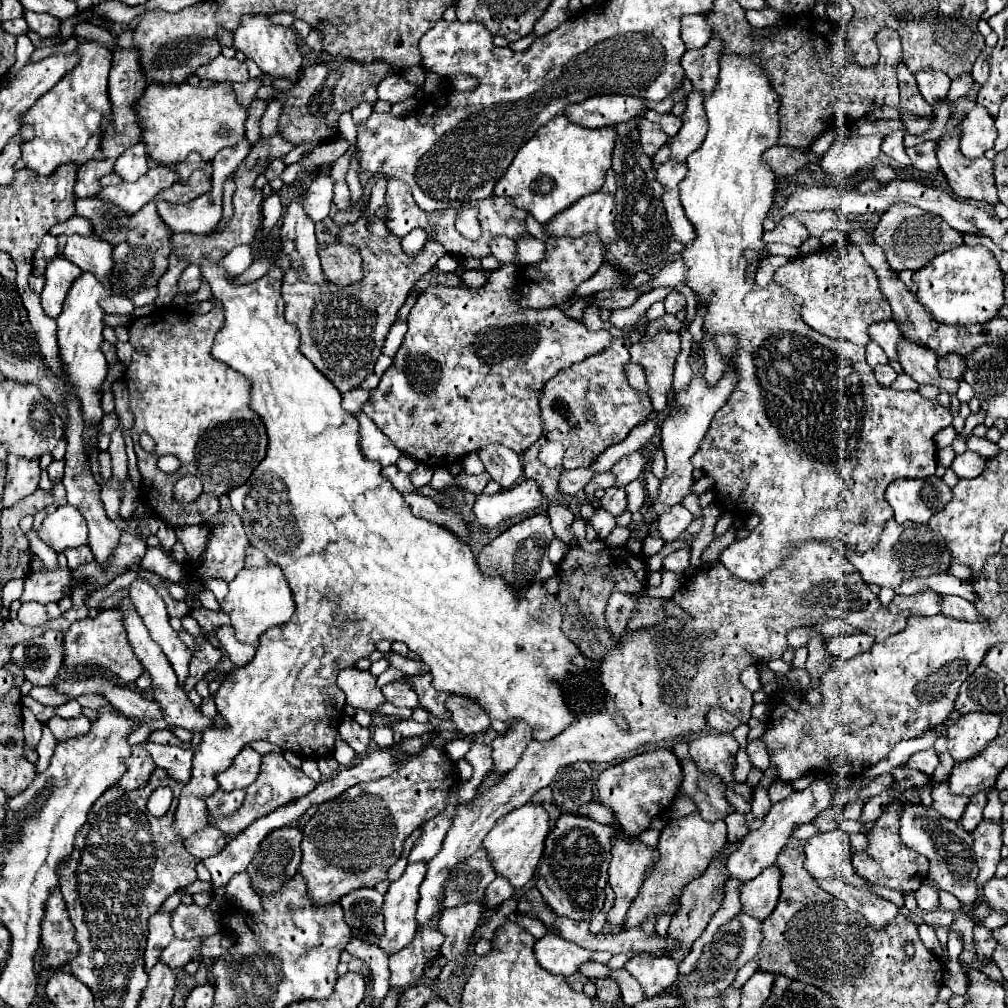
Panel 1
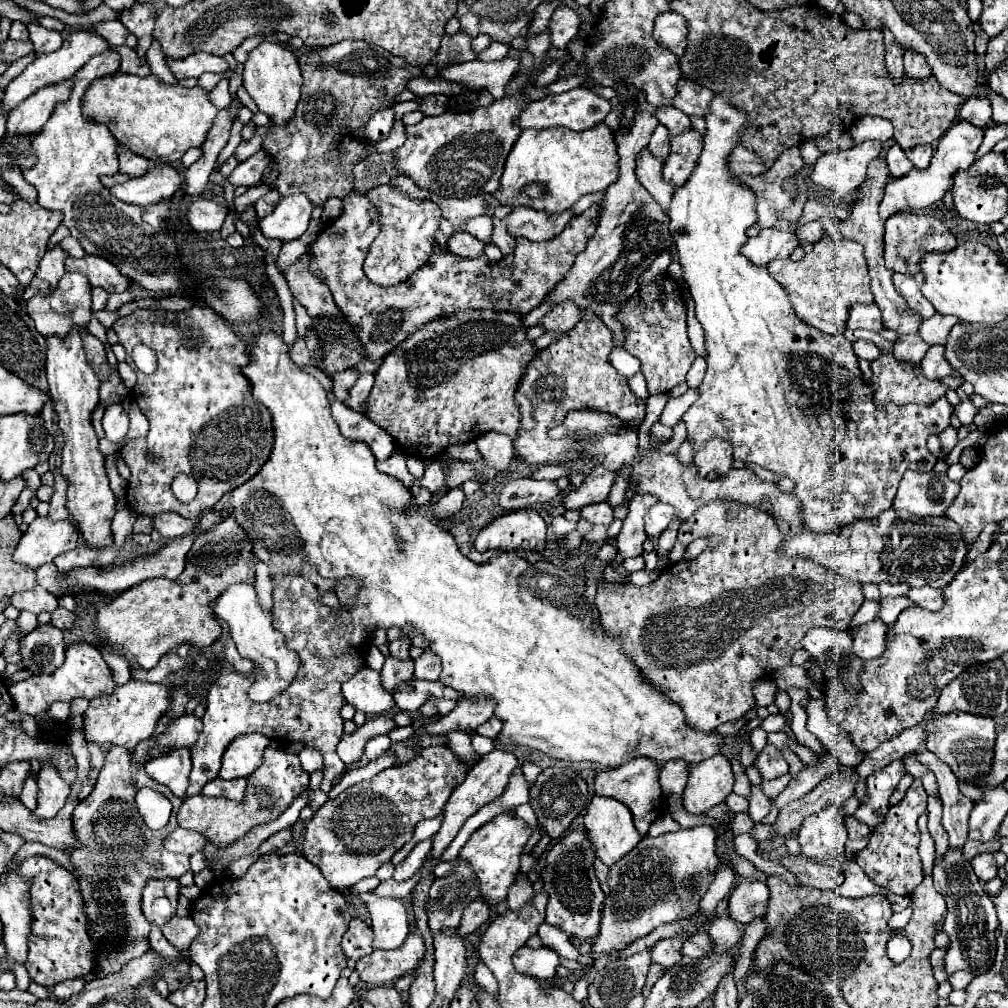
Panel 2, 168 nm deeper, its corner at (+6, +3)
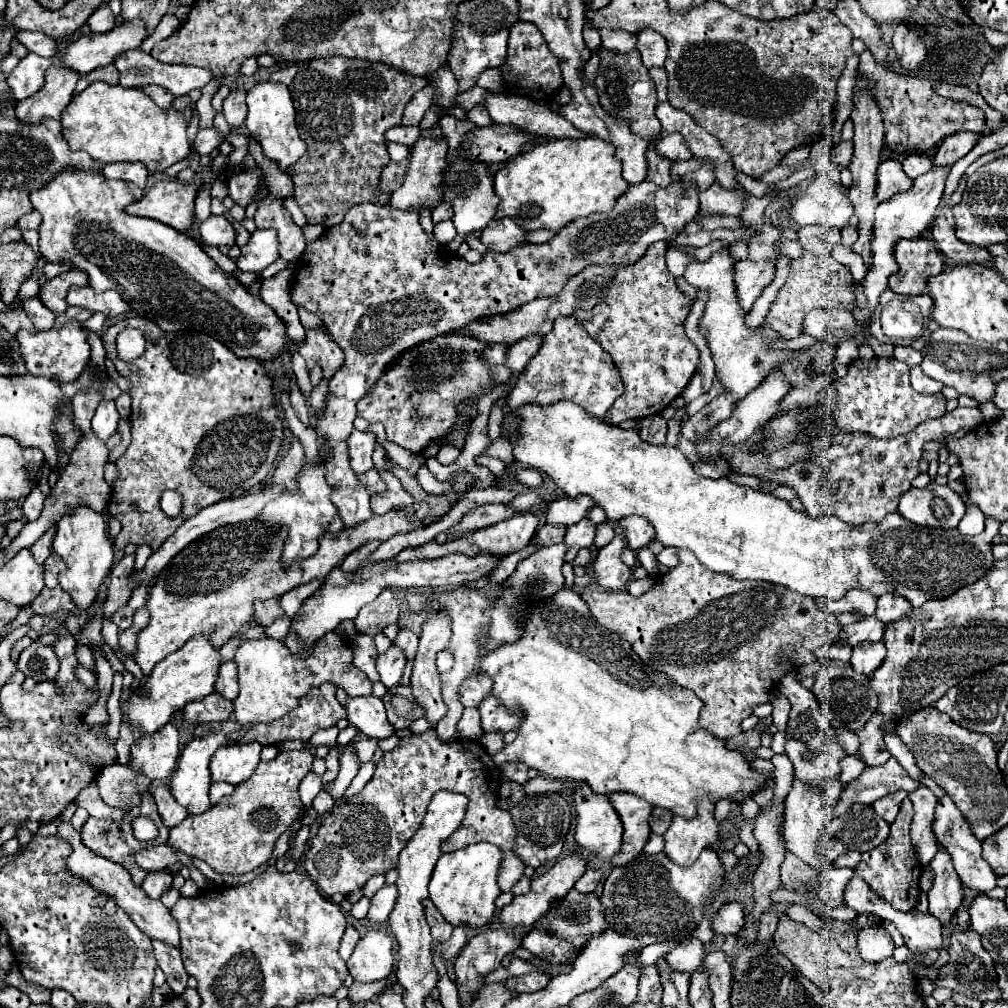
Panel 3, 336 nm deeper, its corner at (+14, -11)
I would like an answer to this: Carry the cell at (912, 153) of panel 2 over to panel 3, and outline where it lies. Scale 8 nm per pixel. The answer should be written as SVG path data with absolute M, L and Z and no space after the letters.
M909 154L903 160L903 170L911 180L925 174L925 170L931 170L931 166L933 166L933 160L929 156L925 156L925 154Z

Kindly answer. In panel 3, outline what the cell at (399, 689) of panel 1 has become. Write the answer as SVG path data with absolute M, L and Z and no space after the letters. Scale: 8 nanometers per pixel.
M389 646L389 650L381 656L377 656L377 672L381 676L381 682L385 684L385 688L393 688L401 682L403 676L403 668L405 668L405 656L399 648Z

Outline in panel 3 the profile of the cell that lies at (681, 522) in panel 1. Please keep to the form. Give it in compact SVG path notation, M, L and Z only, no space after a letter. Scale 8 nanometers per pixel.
M627 516L627 518L621 518L617 522L617 526L621 528L623 532L623 538L627 542L627 546L631 550L641 550L645 546L649 546L653 540L655 540L655 530L653 526L641 518L641 516Z

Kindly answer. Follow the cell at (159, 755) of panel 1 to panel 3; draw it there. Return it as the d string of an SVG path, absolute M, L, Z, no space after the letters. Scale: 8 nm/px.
M165 782L159 784L159 786L153 786L151 794L157 802L157 812L163 818L163 822L167 824L167 828L173 828L175 824L179 824L187 816L187 810L181 804L175 802L171 788Z

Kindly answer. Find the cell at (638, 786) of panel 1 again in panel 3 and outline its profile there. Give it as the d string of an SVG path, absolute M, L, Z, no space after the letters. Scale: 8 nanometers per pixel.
M613 792L607 796L611 806L617 810L621 822L623 822L623 846L613 860L615 866L623 866L635 856L641 854L651 828L649 828L649 818L653 806L645 802L643 798L631 794L631 792Z

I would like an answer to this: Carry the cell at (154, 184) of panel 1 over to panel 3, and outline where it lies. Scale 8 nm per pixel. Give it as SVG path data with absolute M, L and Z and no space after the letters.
M195 176L195 184L187 184L181 180L163 180L145 192L145 196L137 202L131 202L125 212L131 216L145 216L157 222L163 222L179 232L185 232L193 222L193 202L197 190L201 186L201 178Z

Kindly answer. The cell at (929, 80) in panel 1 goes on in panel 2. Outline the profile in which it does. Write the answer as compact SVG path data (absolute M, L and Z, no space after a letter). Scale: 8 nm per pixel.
M905 52L905 74L909 78L917 78L917 80L929 78L931 68L929 68L925 56L921 56L919 52Z

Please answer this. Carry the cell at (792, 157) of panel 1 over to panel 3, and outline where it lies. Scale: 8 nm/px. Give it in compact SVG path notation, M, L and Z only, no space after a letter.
M691 158L685 162L673 162L671 164L671 176L673 180L693 180L699 190L707 190L715 182L715 166L709 160Z

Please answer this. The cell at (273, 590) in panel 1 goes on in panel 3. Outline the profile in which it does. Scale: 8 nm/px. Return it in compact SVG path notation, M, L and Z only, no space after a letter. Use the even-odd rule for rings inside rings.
M325 634L311 656L301 658L291 654L281 640L243 640L241 646L235 652L235 664L239 670L239 696L233 702L235 706L235 718L239 724L247 722L273 722L287 712L297 708L297 702L301 694L305 694L311 686L333 682L335 686L341 686L347 690L349 696L367 696L371 694L371 680L365 672L357 670L351 664L351 648L345 638L329 636ZM337 662L337 666L335 666Z

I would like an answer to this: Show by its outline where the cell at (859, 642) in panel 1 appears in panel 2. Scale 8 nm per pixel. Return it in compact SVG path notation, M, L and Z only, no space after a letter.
M875 618L869 624L863 624L855 630L855 654L863 660L873 660L885 652L889 626Z

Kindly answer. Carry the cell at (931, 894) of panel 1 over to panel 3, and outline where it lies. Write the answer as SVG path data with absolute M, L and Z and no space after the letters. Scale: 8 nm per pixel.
M875 926L869 930L861 930L859 934L859 954L867 962L877 962L881 958L887 958L893 954L893 938L883 926Z

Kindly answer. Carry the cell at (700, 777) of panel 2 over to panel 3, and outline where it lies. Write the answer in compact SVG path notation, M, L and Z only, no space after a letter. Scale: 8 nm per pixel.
M697 798L697 814L693 818L673 816L665 838L665 854L681 866L691 866L703 848L719 840L719 822L713 816L713 800Z

